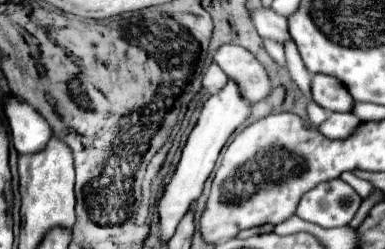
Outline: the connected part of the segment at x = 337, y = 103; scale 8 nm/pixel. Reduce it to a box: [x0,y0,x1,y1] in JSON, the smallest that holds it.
[312,73,354,113]

